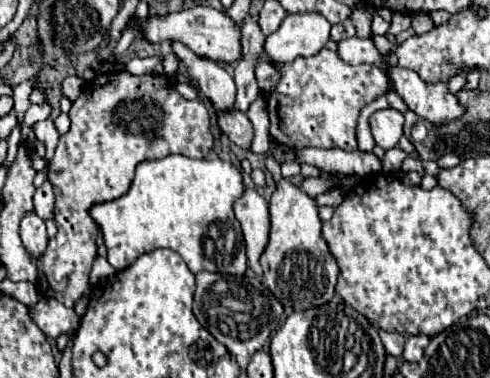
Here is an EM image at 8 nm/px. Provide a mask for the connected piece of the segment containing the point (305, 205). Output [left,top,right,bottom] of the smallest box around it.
[261,152,339,310]

